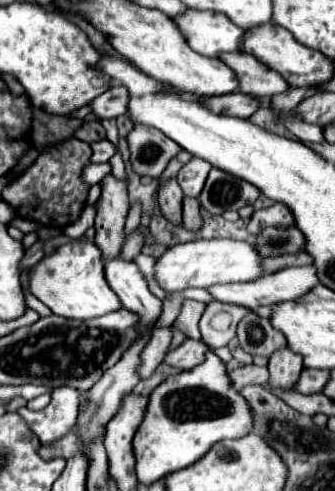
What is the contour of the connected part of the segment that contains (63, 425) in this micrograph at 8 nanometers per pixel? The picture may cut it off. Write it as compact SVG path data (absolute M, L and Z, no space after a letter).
M69 386L55 388L51 392L51 402L43 410L29 410L19 408L17 412L25 418L29 428L39 436L41 446L49 446L69 434L77 420L77 406L79 406L79 392Z

